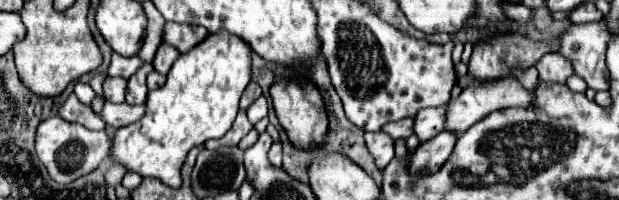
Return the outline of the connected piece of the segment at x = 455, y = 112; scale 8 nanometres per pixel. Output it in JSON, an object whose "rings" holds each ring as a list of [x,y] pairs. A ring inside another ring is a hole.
{"rings":[[[499,79],[499,81],[489,81],[489,83],[471,83],[463,89],[463,93],[449,103],[447,107],[447,119],[445,119],[445,131],[455,131],[457,135],[465,133],[471,125],[487,117],[491,111],[497,109],[507,109],[507,107],[523,107],[527,109],[533,103],[533,93],[525,91],[521,83],[515,79]]]}

